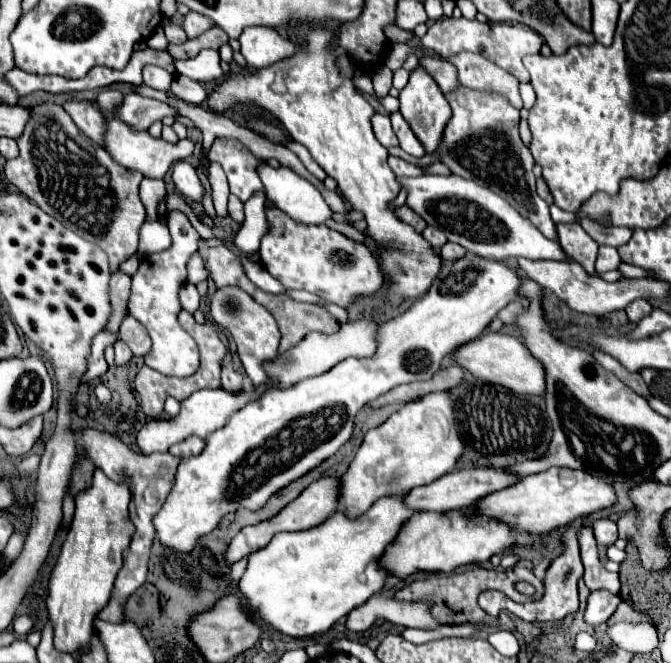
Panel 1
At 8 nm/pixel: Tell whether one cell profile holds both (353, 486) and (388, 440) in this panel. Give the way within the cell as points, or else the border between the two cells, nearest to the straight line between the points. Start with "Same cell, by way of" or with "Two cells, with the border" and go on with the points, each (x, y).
Same cell, by way of (371, 453)

